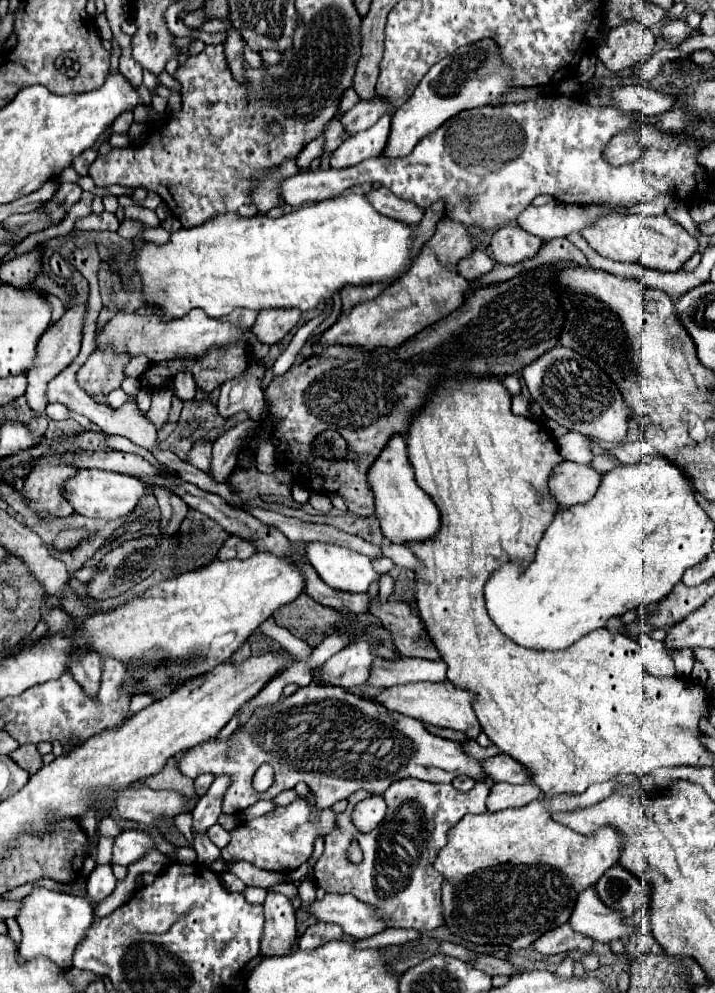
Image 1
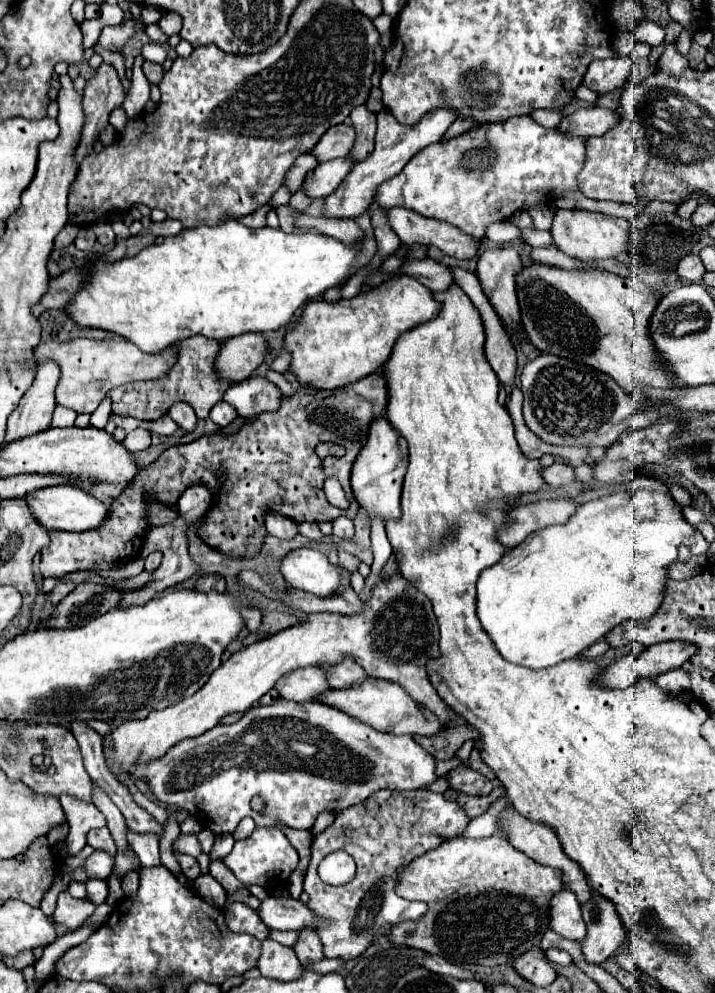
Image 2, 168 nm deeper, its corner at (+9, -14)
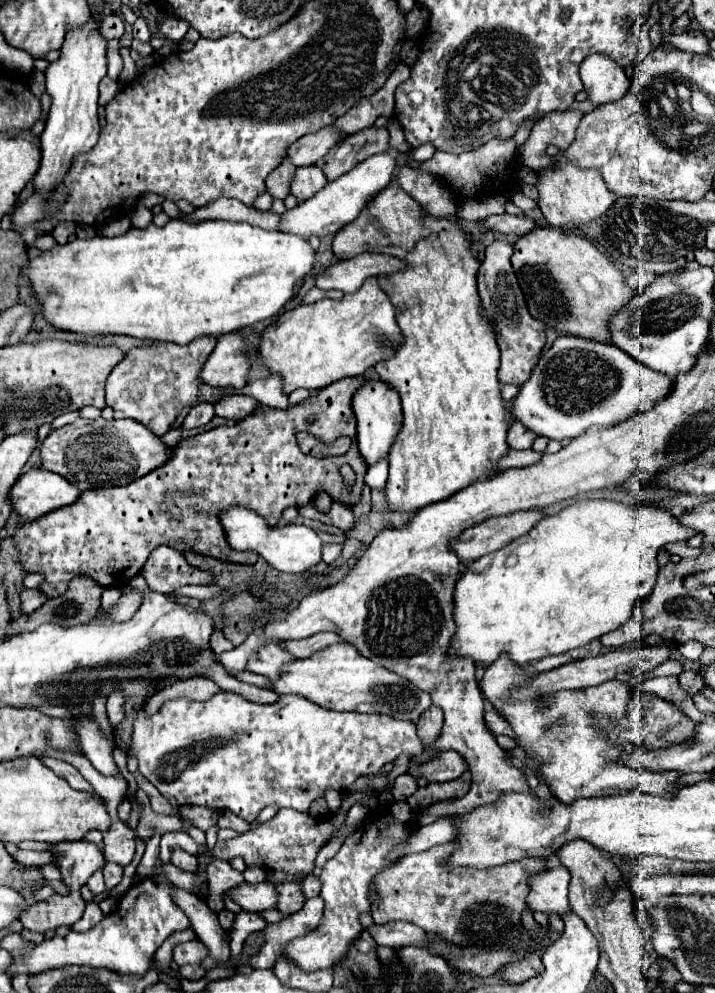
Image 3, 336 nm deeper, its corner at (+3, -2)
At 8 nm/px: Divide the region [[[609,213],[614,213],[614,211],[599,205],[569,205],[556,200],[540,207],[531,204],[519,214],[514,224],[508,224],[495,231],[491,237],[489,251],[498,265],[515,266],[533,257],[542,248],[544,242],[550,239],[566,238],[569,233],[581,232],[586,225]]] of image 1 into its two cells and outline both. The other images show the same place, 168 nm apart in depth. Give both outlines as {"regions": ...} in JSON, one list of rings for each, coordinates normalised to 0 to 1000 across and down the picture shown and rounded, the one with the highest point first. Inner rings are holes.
{"regions":[[[[773,201],[755,208],[738,206],[720,225],[737,235],[765,244],[769,241],[792,240],[796,235],[813,234],[820,227],[852,215],[859,212],[838,206],[796,206]]],[[[726,227],[699,229],[687,239],[684,253],[697,267],[720,268],[745,259],[761,247],[761,241],[737,235]]]]}

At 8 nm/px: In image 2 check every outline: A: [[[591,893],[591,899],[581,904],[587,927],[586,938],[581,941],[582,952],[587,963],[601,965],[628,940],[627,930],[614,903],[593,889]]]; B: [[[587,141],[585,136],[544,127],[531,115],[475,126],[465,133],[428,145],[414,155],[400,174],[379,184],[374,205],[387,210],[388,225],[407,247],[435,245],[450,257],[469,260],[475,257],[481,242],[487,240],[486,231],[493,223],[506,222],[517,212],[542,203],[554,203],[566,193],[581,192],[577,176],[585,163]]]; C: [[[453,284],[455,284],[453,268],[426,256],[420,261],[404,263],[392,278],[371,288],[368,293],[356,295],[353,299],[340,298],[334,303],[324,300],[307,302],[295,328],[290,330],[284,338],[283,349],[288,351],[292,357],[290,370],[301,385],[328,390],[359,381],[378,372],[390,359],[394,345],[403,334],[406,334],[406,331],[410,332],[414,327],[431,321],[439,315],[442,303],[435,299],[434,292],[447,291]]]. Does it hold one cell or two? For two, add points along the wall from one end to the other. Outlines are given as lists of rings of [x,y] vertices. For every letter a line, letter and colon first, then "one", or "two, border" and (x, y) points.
A: one
B: two, border (386, 209), (397, 205), (410, 208), (438, 221), (447, 221), (469, 237), (480, 242)
C: two, border (394, 275), (399, 273), (410, 274), (433, 292)

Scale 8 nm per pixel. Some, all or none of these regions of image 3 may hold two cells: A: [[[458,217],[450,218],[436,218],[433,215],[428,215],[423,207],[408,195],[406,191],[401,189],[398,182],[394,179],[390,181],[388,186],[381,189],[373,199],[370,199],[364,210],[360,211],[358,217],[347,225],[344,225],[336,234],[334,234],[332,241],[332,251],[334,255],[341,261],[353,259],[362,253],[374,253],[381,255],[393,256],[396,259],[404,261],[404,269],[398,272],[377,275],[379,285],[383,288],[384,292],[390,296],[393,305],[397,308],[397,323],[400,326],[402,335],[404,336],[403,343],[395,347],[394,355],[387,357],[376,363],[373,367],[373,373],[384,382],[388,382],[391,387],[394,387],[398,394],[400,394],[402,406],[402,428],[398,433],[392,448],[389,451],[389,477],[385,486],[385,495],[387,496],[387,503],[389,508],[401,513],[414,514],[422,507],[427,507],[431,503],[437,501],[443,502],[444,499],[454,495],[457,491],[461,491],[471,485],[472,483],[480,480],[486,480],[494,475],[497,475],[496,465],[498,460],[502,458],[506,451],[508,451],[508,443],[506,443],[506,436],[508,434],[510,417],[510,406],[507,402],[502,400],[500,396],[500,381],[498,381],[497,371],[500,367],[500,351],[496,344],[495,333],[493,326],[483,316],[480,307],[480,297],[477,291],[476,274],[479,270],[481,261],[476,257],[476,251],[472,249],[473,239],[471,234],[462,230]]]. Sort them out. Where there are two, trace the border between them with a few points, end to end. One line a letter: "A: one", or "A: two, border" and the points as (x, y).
A: one

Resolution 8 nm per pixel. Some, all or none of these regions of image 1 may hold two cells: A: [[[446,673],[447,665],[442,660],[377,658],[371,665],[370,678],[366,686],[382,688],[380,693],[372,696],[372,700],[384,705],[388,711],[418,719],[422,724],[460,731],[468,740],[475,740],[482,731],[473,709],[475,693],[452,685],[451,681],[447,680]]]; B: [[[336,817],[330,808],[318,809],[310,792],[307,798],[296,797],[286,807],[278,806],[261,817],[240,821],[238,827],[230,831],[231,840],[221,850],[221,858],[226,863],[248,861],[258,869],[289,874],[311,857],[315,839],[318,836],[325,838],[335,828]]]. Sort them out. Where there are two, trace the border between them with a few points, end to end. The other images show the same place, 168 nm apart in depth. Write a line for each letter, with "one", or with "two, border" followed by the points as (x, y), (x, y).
A: two, border (446, 680), (420, 680), (413, 683), (392, 684), (382, 688)
B: one

